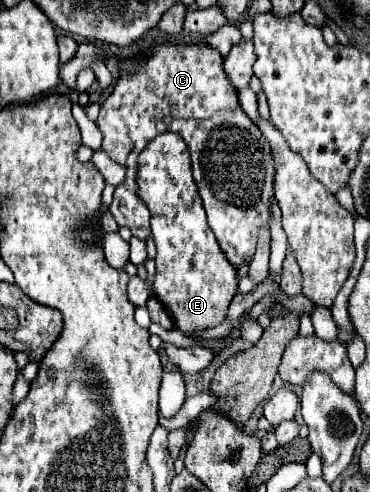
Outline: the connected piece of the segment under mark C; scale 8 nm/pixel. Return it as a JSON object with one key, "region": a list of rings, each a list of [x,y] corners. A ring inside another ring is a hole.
{"region":[[[158,43],[154,45],[146,57],[134,53],[126,57],[128,63],[134,63],[132,71],[120,71],[114,91],[102,103],[96,125],[102,131],[102,151],[106,151],[116,163],[128,169],[126,179],[114,191],[114,201],[110,211],[116,223],[122,227],[130,227],[132,235],[138,239],[150,237],[150,211],[142,199],[138,199],[138,155],[146,149],[146,143],[156,139],[162,133],[176,133],[184,139],[192,157],[194,181],[198,185],[198,193],[204,201],[204,209],[208,215],[208,225],[214,231],[222,251],[230,259],[234,267],[250,261],[256,249],[256,235],[260,227],[270,223],[268,203],[270,195],[274,195],[274,161],[270,155],[270,145],[260,133],[260,129],[248,119],[238,103],[236,87],[230,87],[230,79],[226,79],[222,71],[222,55],[214,51],[214,47],[206,47],[206,43]]]}

